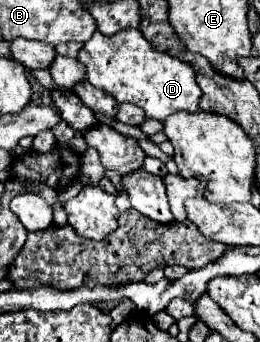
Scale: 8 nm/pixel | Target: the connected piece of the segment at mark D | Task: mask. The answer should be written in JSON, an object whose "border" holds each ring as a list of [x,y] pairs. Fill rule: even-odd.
{"border":[[[124,28],[114,36],[94,32],[94,36],[84,42],[82,50],[78,52],[78,60],[86,66],[88,82],[92,86],[112,94],[118,102],[140,106],[148,118],[162,122],[166,116],[170,116],[170,112],[198,110],[202,92],[196,84],[194,68],[166,52],[154,50],[138,28]]]}

